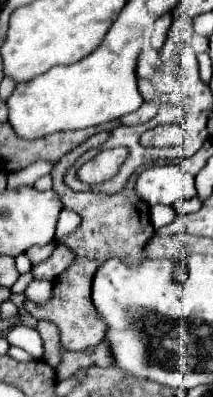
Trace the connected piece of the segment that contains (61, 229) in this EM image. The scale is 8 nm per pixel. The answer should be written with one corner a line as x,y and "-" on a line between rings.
62,209
62,211
60,211
60,217
58,217
58,223
56,223
54,241
60,243
60,239
68,237
78,225
80,225
80,215
74,213
72,209

